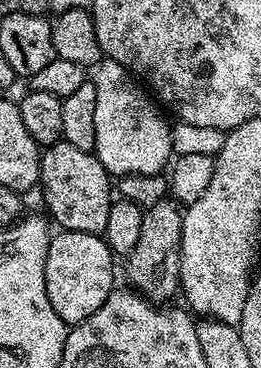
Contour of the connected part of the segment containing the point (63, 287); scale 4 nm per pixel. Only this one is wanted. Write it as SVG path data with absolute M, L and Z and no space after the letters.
M60 230L52 234L45 257L45 293L49 293L49 305L53 305L57 317L68 325L74 325L93 317L101 305L116 290L116 256L107 246L106 238L89 233Z

